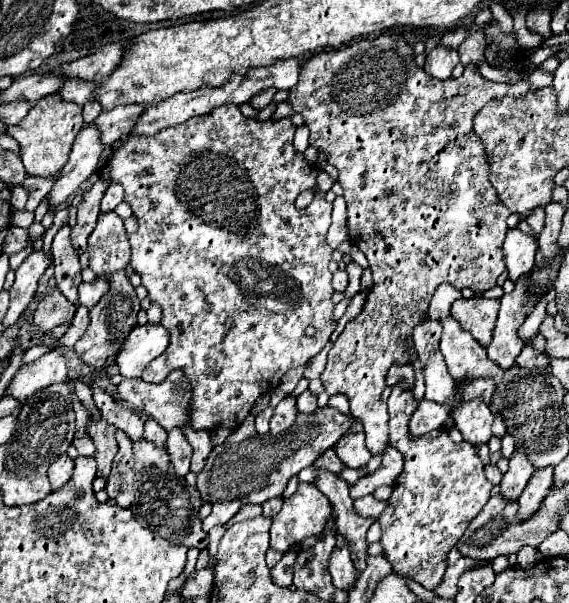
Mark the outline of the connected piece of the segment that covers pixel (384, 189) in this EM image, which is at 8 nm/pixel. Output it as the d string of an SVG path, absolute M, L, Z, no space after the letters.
M384 33L372 39L362 39L356 43L350 43L342 49L330 49L330 51L320 51L314 57L310 57L304 67L300 67L300 79L296 83L296 87L292 87L288 91L286 103L292 105L292 109L296 113L300 113L304 117L304 125L310 129L310 145L316 147L318 151L322 151L328 159L328 163L332 163L338 169L338 183L344 189L344 199L346 199L346 207L348 207L348 233L350 233L350 241L368 257L370 269L374 273L374 285L366 297L364 309L362 313L350 321L346 325L346 329L342 331L342 335L338 337L338 341L332 345L330 353L328 353L328 365L322 373L322 383L324 383L324 391L328 395L334 393L344 393L350 399L350 413L362 421L364 425L364 435L366 435L366 447L370 449L372 455L382 455L388 449L388 409L386 403L380 399L384 387L386 387L386 373L390 369L392 363L412 363L412 355L414 349L408 347L406 349L406 339L412 337L412 329L428 319L428 303L436 291L438 285L442 283L450 283L456 289L464 289L470 287L474 291L488 291L496 285L496 279L500 277L500 273L506 269L504 267L504 255L502 255L502 243L508 231L506 219L510 217L508 207L504 207L504 203L500 203L500 199L496 197L496 189L492 187L490 179L488 179L488 161L484 155L484 149L480 145L480 139L474 135L472 131L472 121L474 115L494 97L504 97L504 95L522 95L526 91L534 91L534 89L542 89L552 85L552 71L542 71L542 69L534 69L528 79L522 79L514 85L504 85L504 83L492 83L486 81L476 65L466 65L464 75L454 79L432 79L422 67L418 67L414 63L414 49L396 33Z

